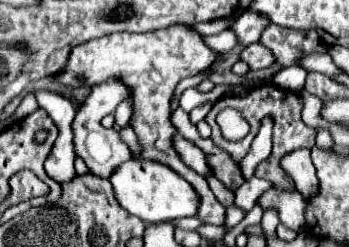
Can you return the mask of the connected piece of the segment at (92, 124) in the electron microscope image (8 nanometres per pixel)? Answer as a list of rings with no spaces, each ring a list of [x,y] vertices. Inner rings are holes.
[[[104,82],[104,86],[94,86],[88,98],[82,102],[80,110],[76,110],[76,118],[72,122],[74,150],[86,162],[90,172],[98,174],[100,178],[110,178],[110,170],[114,170],[114,166],[120,166],[122,162],[128,162],[132,158],[128,144],[120,140],[116,130],[112,128],[108,130],[100,124],[100,120],[112,114],[124,98],[126,98],[126,86],[122,86],[122,82]]]

